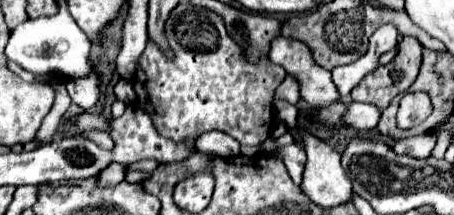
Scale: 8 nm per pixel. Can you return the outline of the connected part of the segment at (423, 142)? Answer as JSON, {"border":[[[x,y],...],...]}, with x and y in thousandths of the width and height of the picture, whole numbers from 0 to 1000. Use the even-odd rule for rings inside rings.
{"border":[[[938,619],[938,628],[921,628],[903,647],[881,647],[863,674],[863,693],[877,721],[907,721],[921,740],[938,740],[947,702],[956,693],[956,665],[960,665],[960,637],[952,619]]]}

